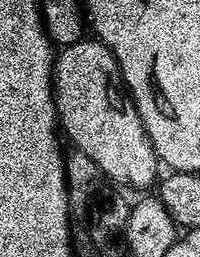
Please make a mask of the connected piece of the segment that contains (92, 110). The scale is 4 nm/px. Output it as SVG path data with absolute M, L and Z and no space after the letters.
M86 37L56 52L53 102L57 105L57 121L64 138L69 138L76 150L87 153L102 176L113 182L110 184L126 189L149 187L153 182L154 186L158 182L159 160L139 117L139 109L135 109L135 101L125 88L111 49L107 49L100 39Z

